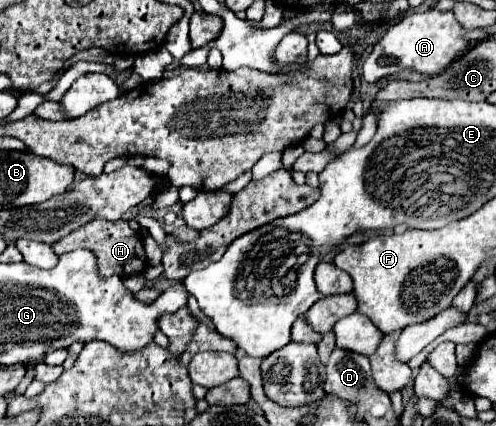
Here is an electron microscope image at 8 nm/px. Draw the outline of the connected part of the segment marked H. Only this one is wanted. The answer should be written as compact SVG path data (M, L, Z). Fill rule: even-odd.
M100 218L100 222L88 222L88 224L80 226L80 230L74 230L66 238L60 238L58 242L54 242L52 248L54 248L56 254L64 254L64 252L70 252L70 250L76 250L76 248L92 250L98 258L100 274L104 274L104 276L118 274L118 276L126 278L130 274L146 270L146 266L148 266L144 246L142 246L142 236L140 236L140 232L136 232L128 226L128 220L108 222L106 218Z

